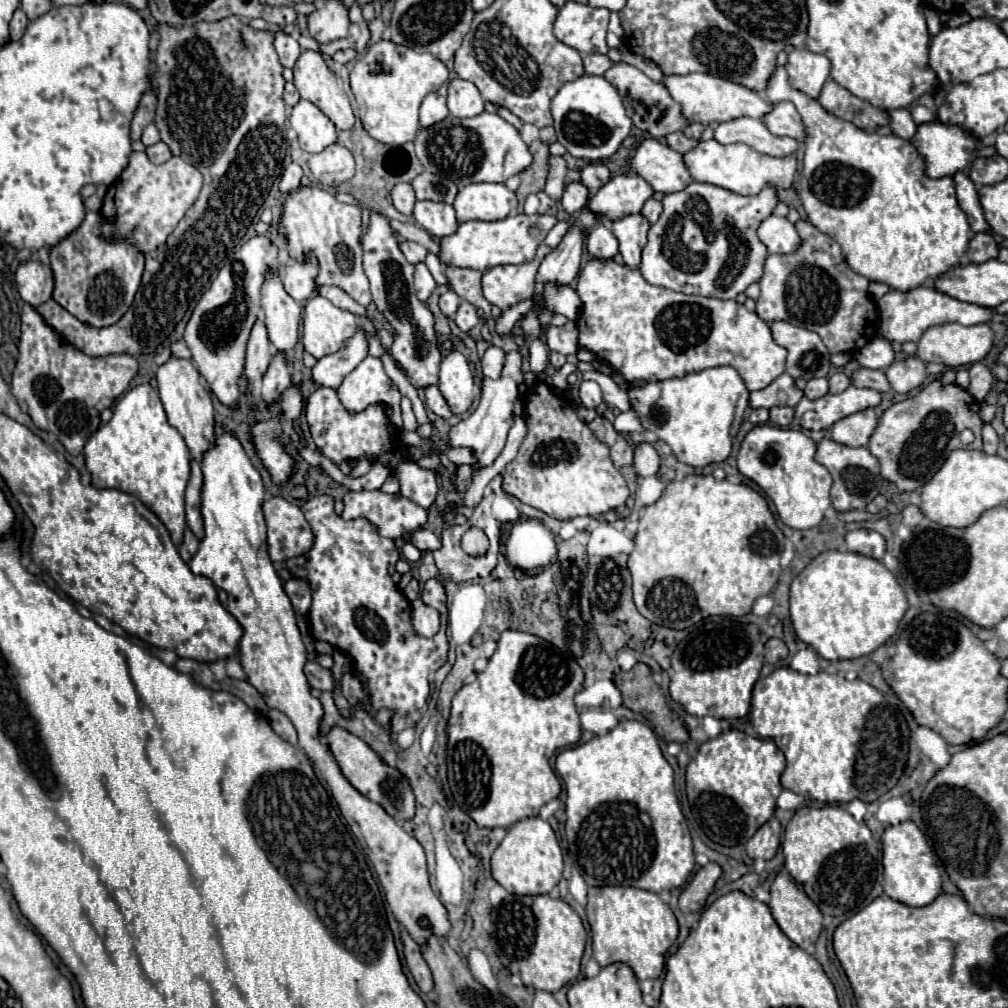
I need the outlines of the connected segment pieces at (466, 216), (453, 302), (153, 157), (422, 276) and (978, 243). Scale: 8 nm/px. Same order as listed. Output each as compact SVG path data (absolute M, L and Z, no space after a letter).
M475 182L459 190L453 208L459 222L469 220L503 220L517 206L515 192L505 184Z
M447 290L447 292L441 294L441 298L439 298L441 314L447 316L447 318L453 318L453 314L455 314L457 308L459 308L459 304L461 304L461 300L459 300L459 296L457 296L453 290Z
M157 142L155 146L147 148L147 156L149 156L149 160L153 164L163 164L163 162L167 162L171 158L171 152L163 142Z
M425 264L415 266L415 292L417 292L417 298L421 302L427 302L427 298L435 292L435 288L437 288L437 284L435 284L431 272L427 270L427 266Z
M975 234L971 238L967 250L971 262L987 262L991 258L997 258L997 254L999 254L999 246L991 234Z

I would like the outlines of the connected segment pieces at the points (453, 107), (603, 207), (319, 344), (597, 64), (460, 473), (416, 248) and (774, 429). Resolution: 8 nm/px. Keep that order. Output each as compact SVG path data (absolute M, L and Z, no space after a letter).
M455 78L449 82L447 108L455 118L471 118L485 110L485 102L473 82Z
M639 174L615 176L597 194L591 196L589 206L601 218L617 220L627 214L641 212L643 204L655 194L651 184Z
M313 296L305 304L303 314L303 346L315 358L323 358L339 350L339 346L355 334L355 316L333 306L323 296Z
M583 54L587 74L605 74L615 62L607 54Z
M457 466L457 468L455 468L453 480L457 482L459 490L467 490L467 486L469 486L469 482L471 482L471 472L473 472L471 466Z
M401 242L401 250L405 254L405 258L411 262L411 264L419 264L419 262L425 262L425 256L427 256L427 250L415 242Z
M761 424L761 426L755 426L745 436L739 456L737 456L739 472L743 476L747 476L749 480L753 480L773 500L781 522L795 528L795 530L809 530L809 528L819 526L821 520L825 518L825 510L831 508L829 490L833 486L833 478L831 478L829 470L815 460L815 450L817 450L817 444L799 430L787 430L787 428L779 428L779 426Z

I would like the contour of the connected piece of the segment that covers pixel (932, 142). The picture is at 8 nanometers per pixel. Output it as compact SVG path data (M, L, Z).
M935 118L931 122L917 124L911 144L925 162L925 174L929 178L943 178L943 176L955 176L957 172L963 172L967 168L967 164L973 160L975 148L979 148L979 138L971 130L965 130L957 124L945 124Z

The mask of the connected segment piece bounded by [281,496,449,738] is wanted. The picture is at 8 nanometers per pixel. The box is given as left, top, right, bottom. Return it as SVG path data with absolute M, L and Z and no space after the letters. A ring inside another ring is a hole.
M315 496L305 502L303 514L313 530L313 546L301 556L287 558L281 562L285 570L291 572L293 578L303 578L311 586L313 604L309 608L309 624L313 640L323 640L333 648L345 652L353 660L353 672L363 678L363 690L369 694L369 704L363 704L361 710L367 714L375 714L381 708L389 708L393 712L389 726L379 726L379 730L387 732L395 738L405 728L415 728L421 720L421 708L429 698L429 674L437 672L447 662L449 640L447 640L447 594L441 580L431 578L423 588L423 602L433 606L441 614L441 630L433 638L423 638L413 630L411 624L411 606L403 592L395 586L391 576L395 573L395 562L401 558L401 553L391 538L385 538L377 532L377 528L367 518L343 520L333 510L331 496Z

